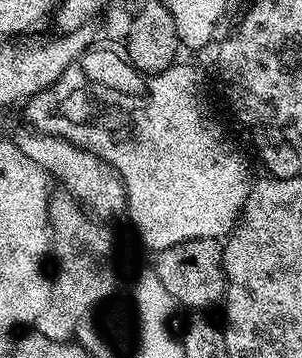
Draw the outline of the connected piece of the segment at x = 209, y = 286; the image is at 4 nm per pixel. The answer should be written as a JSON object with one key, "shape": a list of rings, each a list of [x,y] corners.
{"shape":[[[196,238],[183,244],[175,244],[171,248],[160,251],[156,255],[155,269],[159,280],[163,280],[163,288],[171,292],[174,303],[178,307],[186,306],[189,312],[205,312],[208,306],[225,301],[225,263],[223,246],[216,238]]]}

